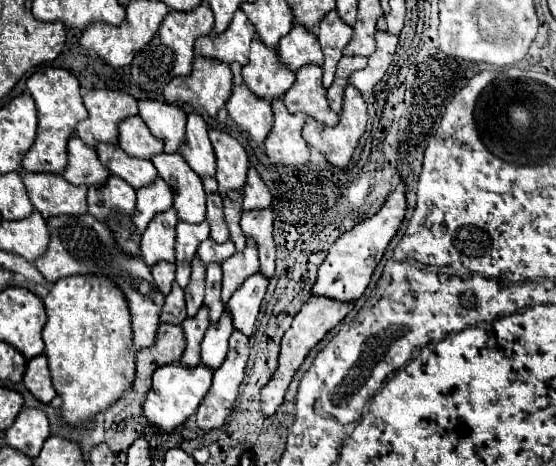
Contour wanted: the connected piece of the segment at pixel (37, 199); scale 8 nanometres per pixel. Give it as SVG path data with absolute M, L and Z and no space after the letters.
M21 172L23 184L27 188L29 200L35 210L45 218L53 218L59 214L85 214L87 188L73 186L63 176L55 174L25 174Z

